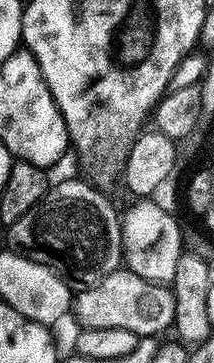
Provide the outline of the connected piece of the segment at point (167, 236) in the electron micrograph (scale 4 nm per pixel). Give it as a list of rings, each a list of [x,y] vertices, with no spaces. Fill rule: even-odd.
[[[142,197],[121,214],[122,258],[125,270],[136,273],[149,283],[173,284],[176,265],[184,253],[184,231],[178,223],[150,197]]]

